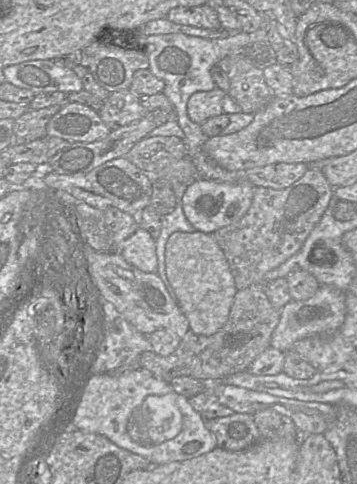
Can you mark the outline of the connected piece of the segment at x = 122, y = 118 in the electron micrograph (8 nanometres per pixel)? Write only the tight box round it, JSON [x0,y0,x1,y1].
[98,89,147,130]

